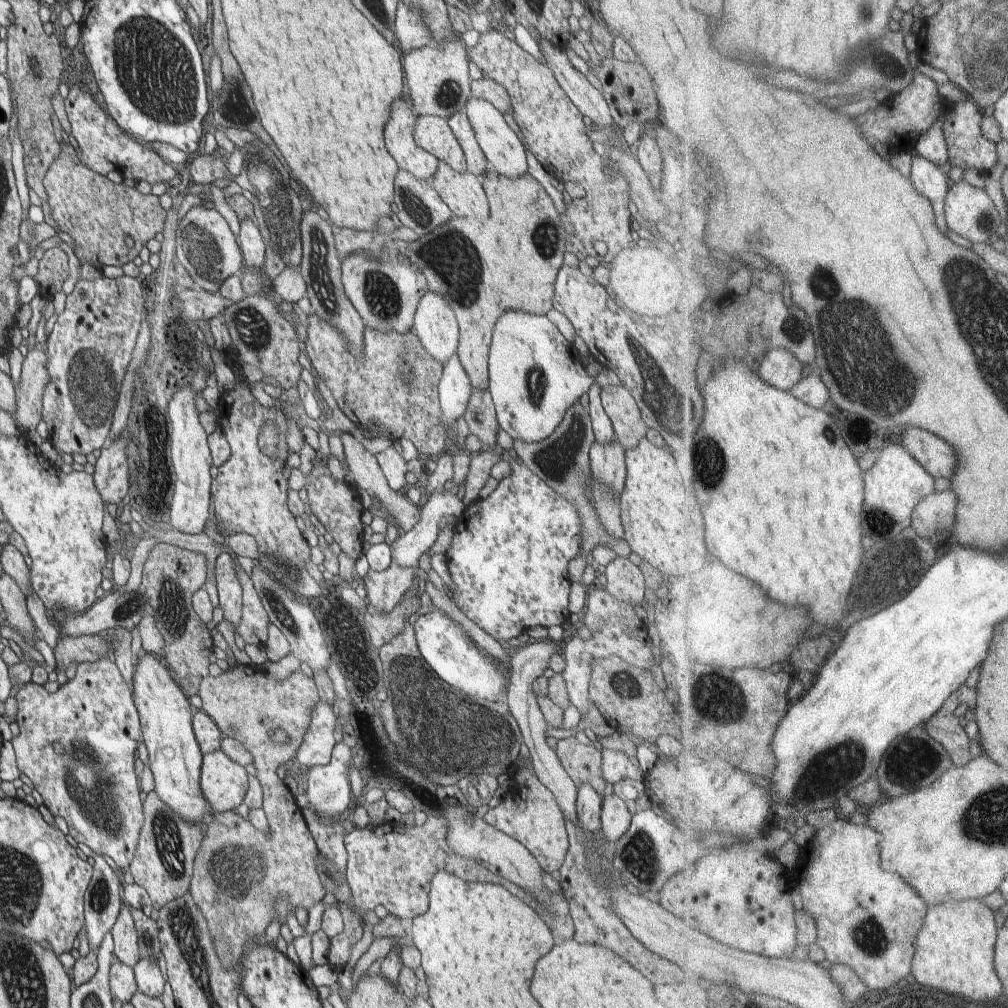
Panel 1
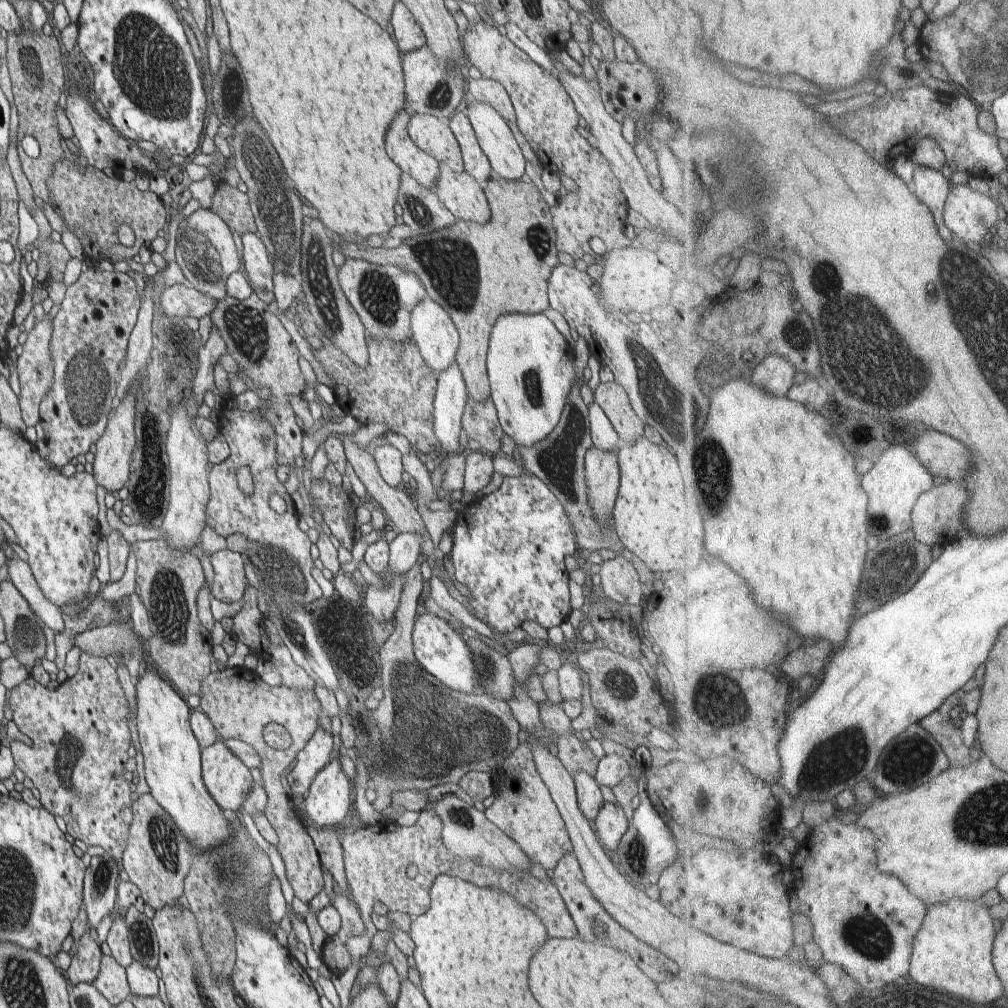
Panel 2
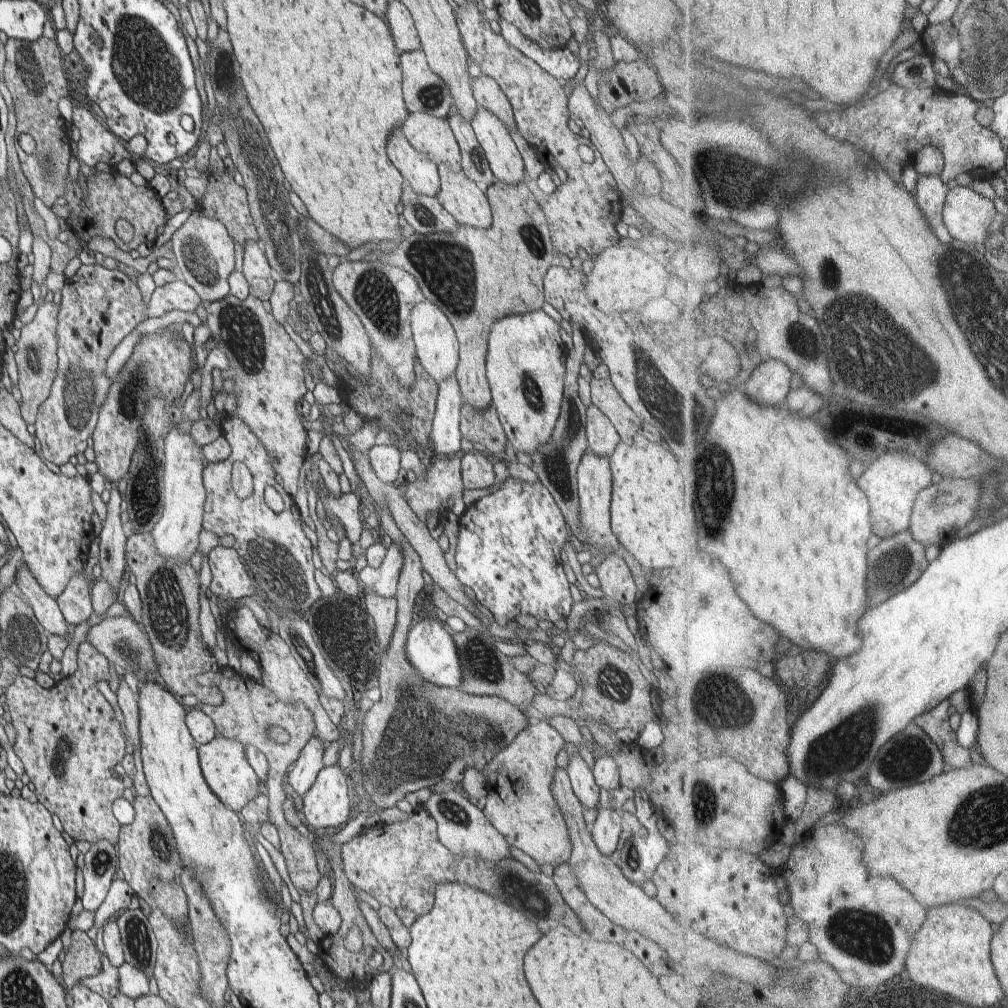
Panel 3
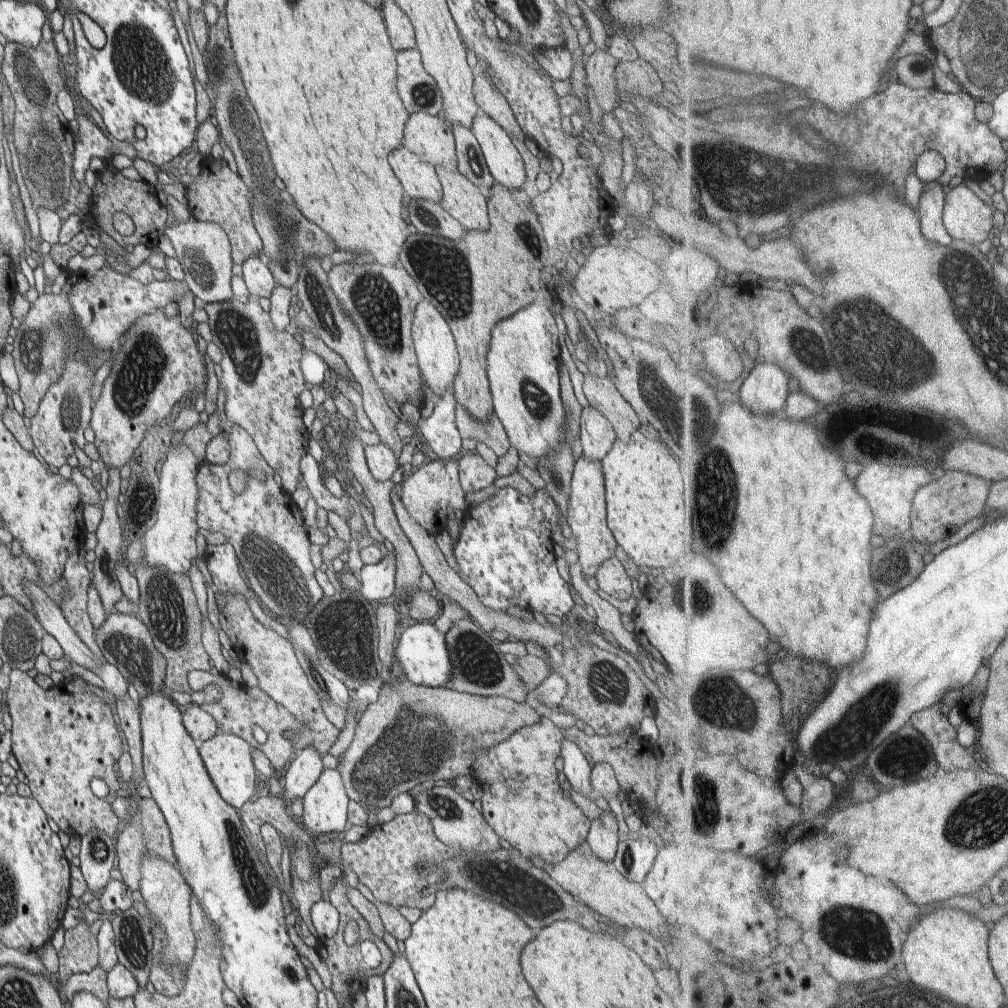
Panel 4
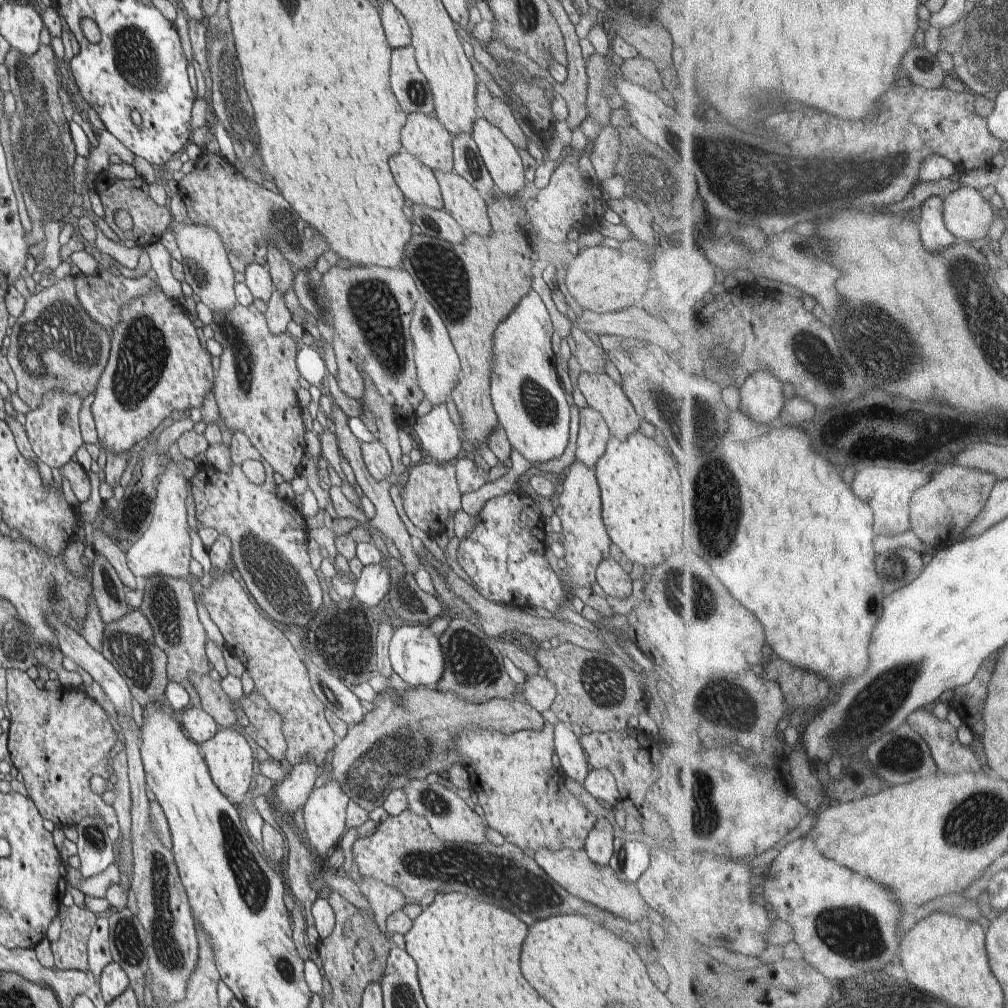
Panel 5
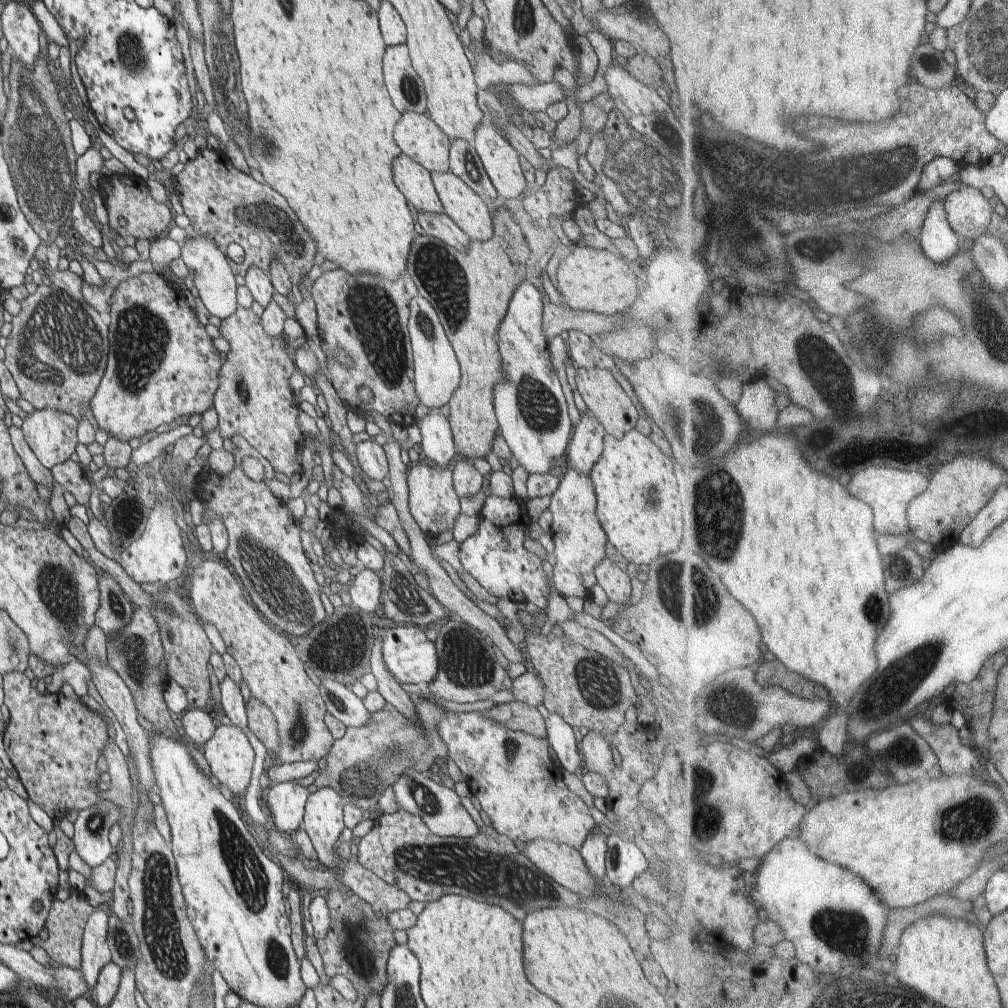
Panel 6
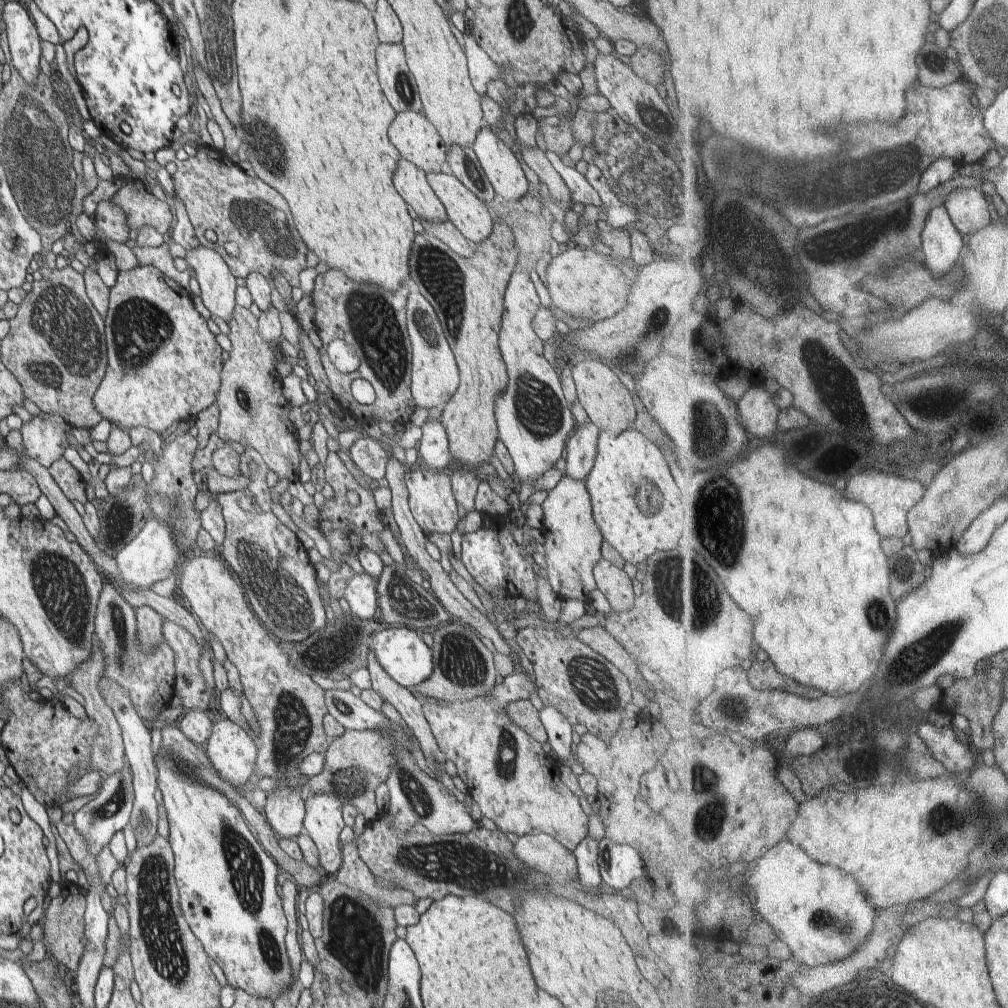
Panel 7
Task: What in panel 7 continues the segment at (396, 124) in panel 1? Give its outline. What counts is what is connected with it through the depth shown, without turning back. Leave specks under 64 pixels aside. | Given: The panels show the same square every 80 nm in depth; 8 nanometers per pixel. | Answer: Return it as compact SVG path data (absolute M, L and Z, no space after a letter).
M400 157L393 174L394 188L413 208L419 218L429 221L445 221L447 212L428 182L427 173L407 158Z

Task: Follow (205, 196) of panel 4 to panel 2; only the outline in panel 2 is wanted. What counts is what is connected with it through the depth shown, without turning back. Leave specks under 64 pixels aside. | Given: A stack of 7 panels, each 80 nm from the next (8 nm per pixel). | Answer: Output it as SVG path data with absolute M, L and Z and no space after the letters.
M226 183L218 184L210 209L221 216L231 230L235 230L240 236L248 231L257 233L248 195L238 187L232 188Z

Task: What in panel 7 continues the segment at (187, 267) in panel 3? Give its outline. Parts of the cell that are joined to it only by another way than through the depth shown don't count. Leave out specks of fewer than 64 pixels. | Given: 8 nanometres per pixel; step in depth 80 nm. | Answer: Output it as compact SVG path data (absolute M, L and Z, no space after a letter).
M204 245L188 249L185 259L200 286L200 296L215 320L227 320L234 312L236 277L224 257Z

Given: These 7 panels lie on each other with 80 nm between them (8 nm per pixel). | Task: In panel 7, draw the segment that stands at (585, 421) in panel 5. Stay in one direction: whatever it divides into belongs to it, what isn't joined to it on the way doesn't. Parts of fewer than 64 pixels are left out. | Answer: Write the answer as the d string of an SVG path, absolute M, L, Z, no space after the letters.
M592 422L579 425L566 443L566 475L586 479L594 466L599 441L599 428Z

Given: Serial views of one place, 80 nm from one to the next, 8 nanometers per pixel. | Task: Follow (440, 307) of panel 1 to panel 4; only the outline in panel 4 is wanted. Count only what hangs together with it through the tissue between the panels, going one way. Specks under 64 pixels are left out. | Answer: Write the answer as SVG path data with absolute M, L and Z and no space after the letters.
M428 300L416 306L414 320L411 322L411 333L421 376L431 390L430 394L434 394L438 400L452 386L459 371L459 354L454 335L444 316Z

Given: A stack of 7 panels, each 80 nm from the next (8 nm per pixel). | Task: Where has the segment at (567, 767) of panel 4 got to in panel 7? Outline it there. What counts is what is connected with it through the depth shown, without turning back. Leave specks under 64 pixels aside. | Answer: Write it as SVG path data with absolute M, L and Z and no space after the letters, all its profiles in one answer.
M544 706L539 712L540 720L547 732L548 742L552 746L552 755L560 764L572 766L577 763L572 752L573 726L556 708Z

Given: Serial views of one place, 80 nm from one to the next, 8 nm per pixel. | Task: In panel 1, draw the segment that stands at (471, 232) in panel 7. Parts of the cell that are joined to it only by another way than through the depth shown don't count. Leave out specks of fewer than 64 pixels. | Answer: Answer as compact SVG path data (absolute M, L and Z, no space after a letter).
M439 161L431 179L432 186L456 216L488 216L489 198L481 180L472 172L459 173Z

